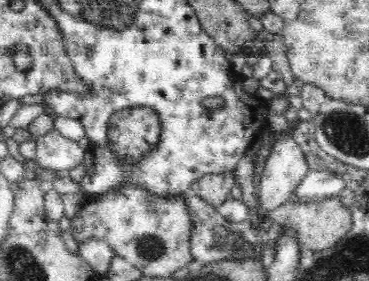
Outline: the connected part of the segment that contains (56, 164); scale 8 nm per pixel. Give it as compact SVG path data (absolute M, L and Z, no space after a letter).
M52 129L36 139L35 163L39 167L54 171L74 169L84 161L85 150Z

